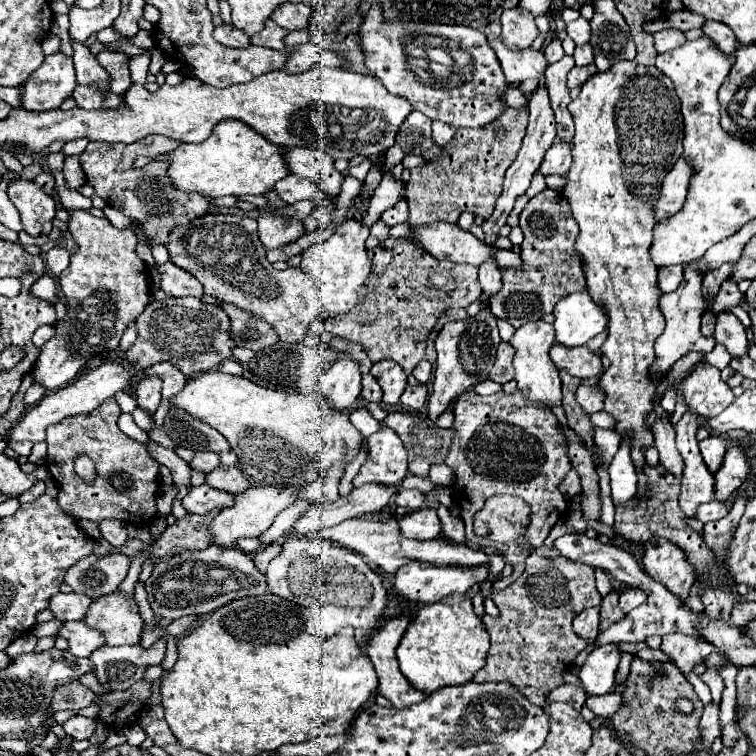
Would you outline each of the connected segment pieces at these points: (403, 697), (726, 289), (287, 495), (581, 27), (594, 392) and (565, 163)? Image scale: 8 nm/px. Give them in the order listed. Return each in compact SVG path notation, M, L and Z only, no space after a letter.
M404 613L404 615L398 615L394 619L388 619L388 621L382 621L378 627L376 627L376 633L372 633L372 637L366 639L366 655L370 657L376 673L378 673L378 679L380 679L380 685L378 685L378 691L390 699L390 703L398 709L402 707L408 707L408 705L414 705L414 703L420 703L426 699L424 693L420 693L418 689L412 689L412 685L408 683L408 679L400 673L400 667L398 667L398 659L396 659L396 647L410 623L412 615L410 613Z
M726 279L720 287L720 293L712 299L712 311L714 313L724 313L730 311L732 307L740 305L740 301L744 299L744 295L738 291L738 285L730 279Z
M256 485L256 487L250 487L246 493L236 495L234 505L224 509L210 525L210 531L214 535L214 545L232 547L240 537L260 537L274 523L276 515L296 501L296 495L300 493L300 489L302 489L300 485L288 485L288 487Z
M580 17L572 23L566 23L566 33L576 45L584 45L590 41L590 23L584 17Z
M580 385L576 397L578 403L582 403L582 407L586 409L586 413L596 413L604 407L604 391L600 391L598 385Z
M556 141L546 153L542 167L540 167L540 173L568 173L570 163L572 163L570 147L572 145L562 145Z

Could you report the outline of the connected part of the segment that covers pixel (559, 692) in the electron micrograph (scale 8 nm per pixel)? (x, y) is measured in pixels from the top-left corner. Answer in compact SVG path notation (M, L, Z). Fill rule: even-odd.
M560 685L556 689L552 689L552 693L548 693L548 703L552 701L560 701L560 703L570 703L576 711L582 713L582 717L588 723L594 723L596 715L586 707L586 695L582 691L582 687L578 685Z

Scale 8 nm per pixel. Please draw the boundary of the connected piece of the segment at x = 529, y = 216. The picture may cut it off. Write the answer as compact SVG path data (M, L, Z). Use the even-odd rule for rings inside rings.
M544 189L532 197L520 215L520 229L524 233L524 241L520 245L522 267L502 269L502 289L488 301L492 315L508 321L516 329L528 321L540 321L546 313L552 313L554 305L562 297L576 291L586 291L582 261L574 249L578 225L572 219L568 201L560 191Z

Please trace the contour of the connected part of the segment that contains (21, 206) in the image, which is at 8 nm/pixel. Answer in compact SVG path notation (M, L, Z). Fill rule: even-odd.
M16 179L8 183L8 199L14 203L14 207L20 211L24 231L32 237L40 237L44 223L54 219L56 207L54 199L46 195L34 181Z

